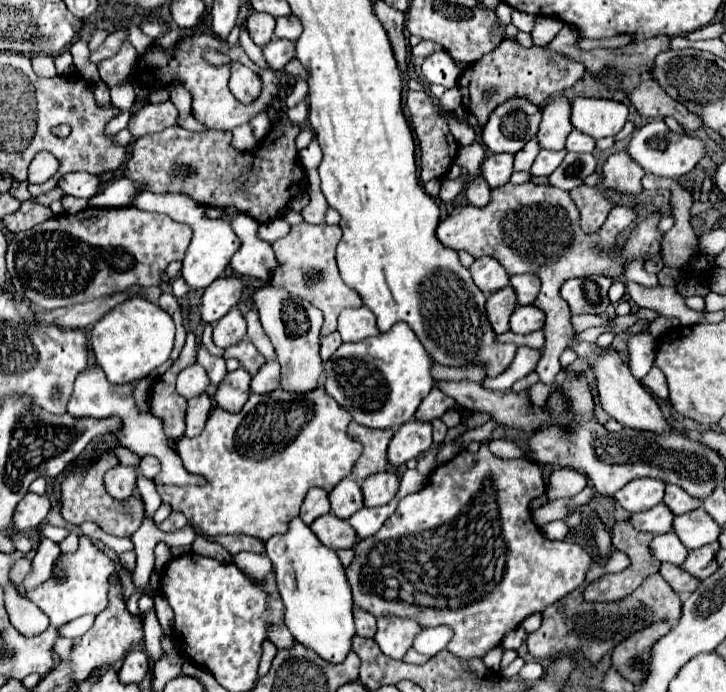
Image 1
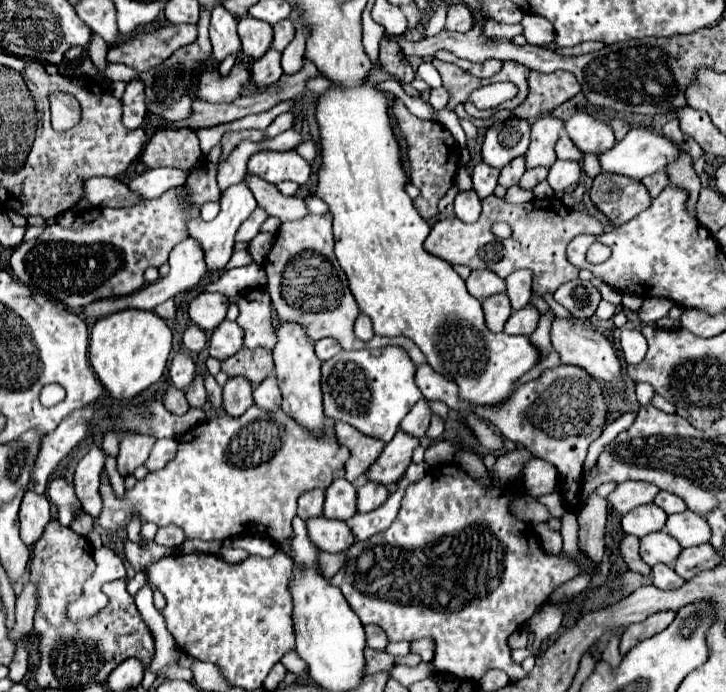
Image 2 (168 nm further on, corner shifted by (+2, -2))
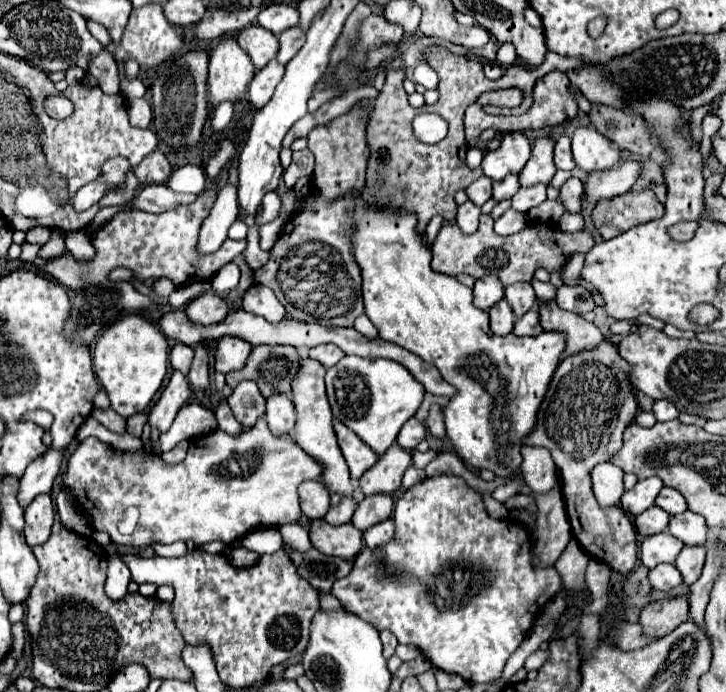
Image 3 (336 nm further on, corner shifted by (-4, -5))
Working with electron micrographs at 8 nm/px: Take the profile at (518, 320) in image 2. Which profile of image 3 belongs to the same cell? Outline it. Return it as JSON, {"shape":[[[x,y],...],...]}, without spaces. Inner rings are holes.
{"shape":[[[533,307],[531,311],[527,311],[513,327],[515,335],[539,335],[543,333],[543,327],[539,325],[539,315],[537,315],[537,307]]]}

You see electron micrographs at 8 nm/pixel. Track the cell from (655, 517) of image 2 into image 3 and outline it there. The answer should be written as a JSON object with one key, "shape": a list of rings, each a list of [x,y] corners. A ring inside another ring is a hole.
{"shape":[[[657,505],[649,507],[647,511],[643,511],[641,515],[635,517],[635,529],[641,537],[653,535],[653,533],[663,533],[667,529],[667,523],[669,523],[669,515]]]}

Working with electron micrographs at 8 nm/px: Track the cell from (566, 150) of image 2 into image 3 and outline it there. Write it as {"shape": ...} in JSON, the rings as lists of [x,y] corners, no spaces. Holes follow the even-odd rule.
{"shape":[[[561,135],[555,141],[555,167],[557,169],[565,169],[565,171],[573,171],[575,163],[573,163],[573,155],[571,155],[571,139],[567,135]]]}

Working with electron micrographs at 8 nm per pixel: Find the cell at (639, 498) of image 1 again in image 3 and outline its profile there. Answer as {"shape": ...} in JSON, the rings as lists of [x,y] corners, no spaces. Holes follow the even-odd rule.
{"shape":[[[657,477],[641,479],[633,489],[625,491],[625,495],[621,497],[621,507],[629,515],[637,517],[639,513],[643,513],[645,509],[649,509],[655,503],[655,497],[659,495],[661,487],[663,487],[663,483]]]}

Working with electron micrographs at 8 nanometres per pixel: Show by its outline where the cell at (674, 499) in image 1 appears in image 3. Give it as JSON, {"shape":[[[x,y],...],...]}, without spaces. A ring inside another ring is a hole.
{"shape":[[[663,487],[661,493],[657,495],[657,501],[655,501],[661,509],[665,509],[669,515],[677,515],[677,513],[683,513],[687,509],[687,503],[683,499],[681,493],[677,493],[675,489],[669,489],[669,487]]]}

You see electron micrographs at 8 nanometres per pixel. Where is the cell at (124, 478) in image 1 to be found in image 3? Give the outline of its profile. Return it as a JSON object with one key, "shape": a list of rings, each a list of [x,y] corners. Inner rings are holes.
{"shape":[[[175,371],[161,399],[155,403],[155,407],[149,413],[149,425],[159,427],[161,433],[165,433],[171,427],[177,411],[185,405],[189,397],[191,397],[191,385],[189,385],[187,375],[181,371]]]}

